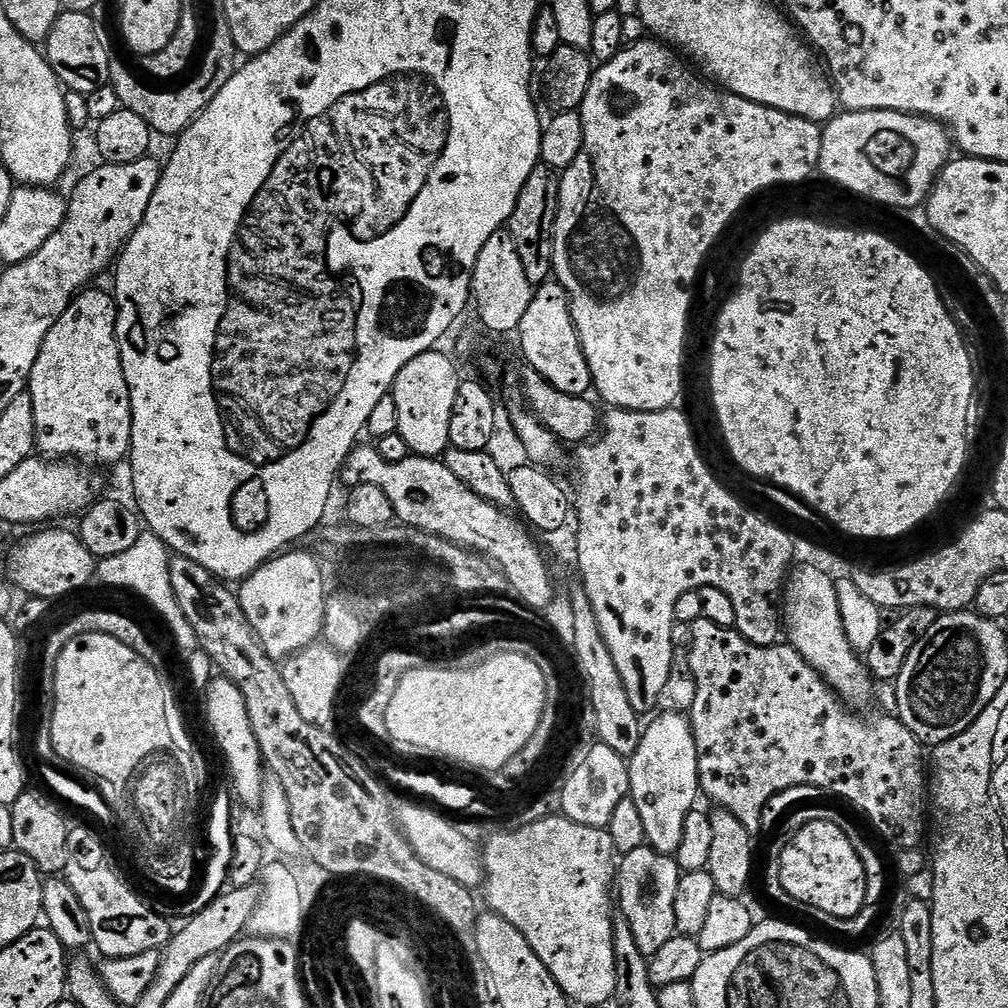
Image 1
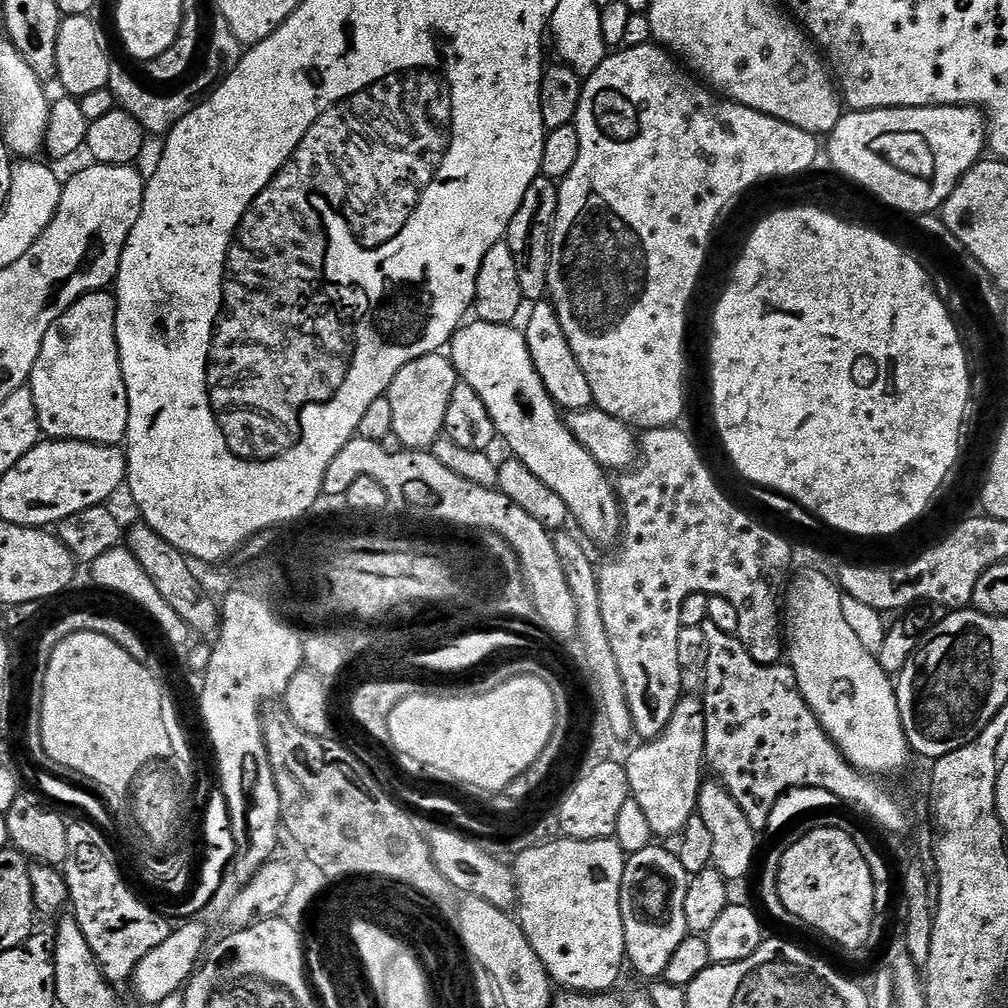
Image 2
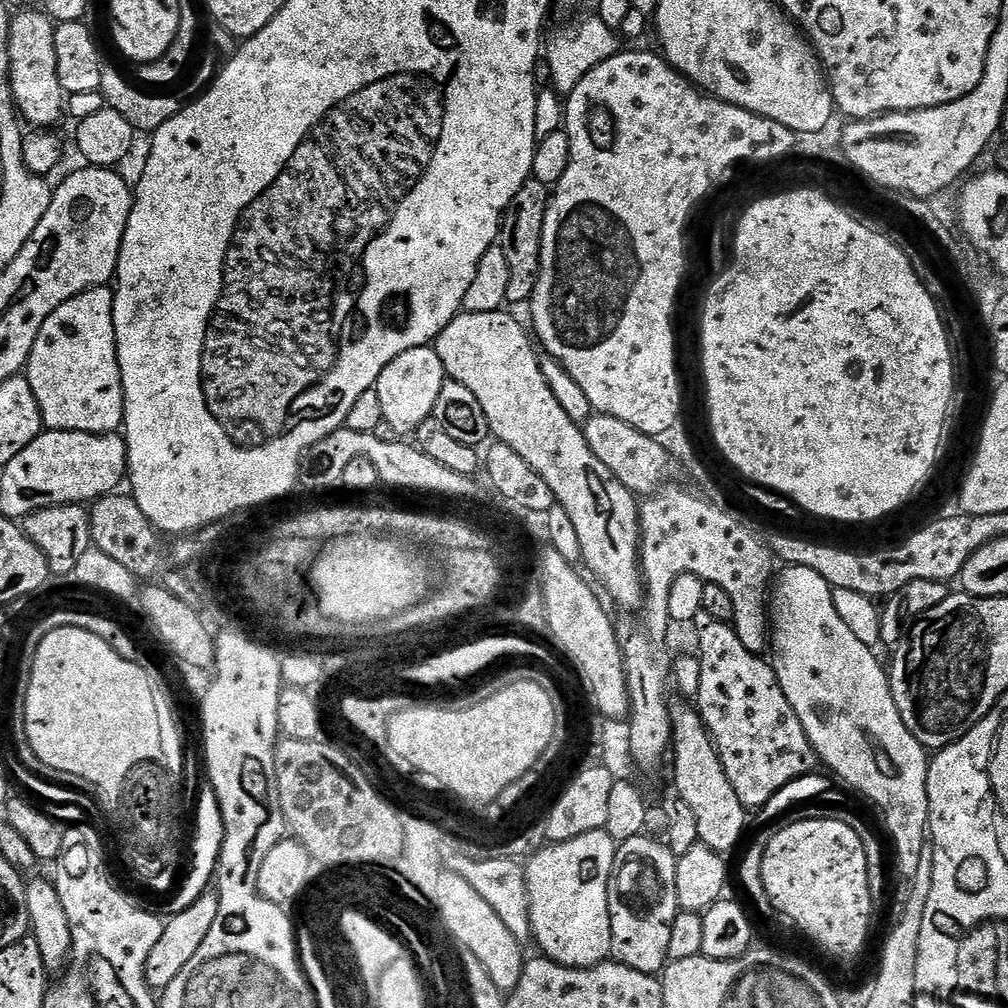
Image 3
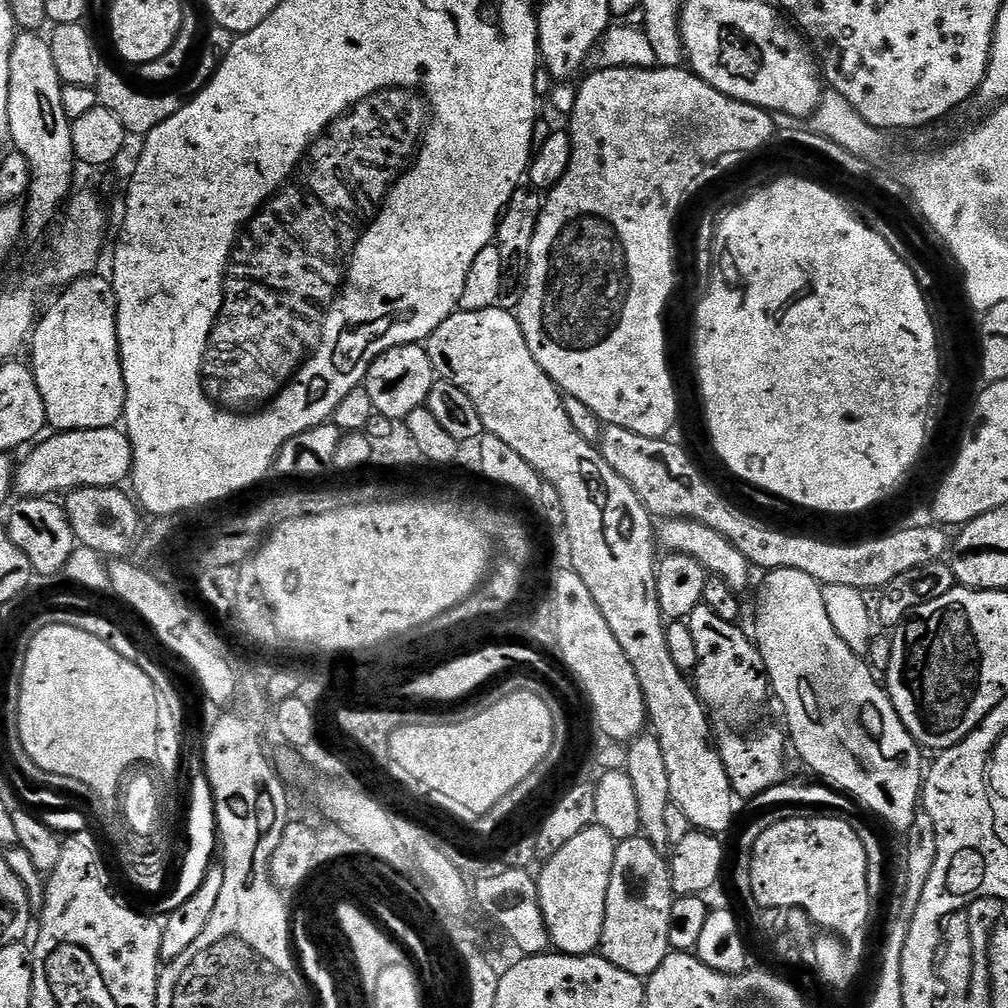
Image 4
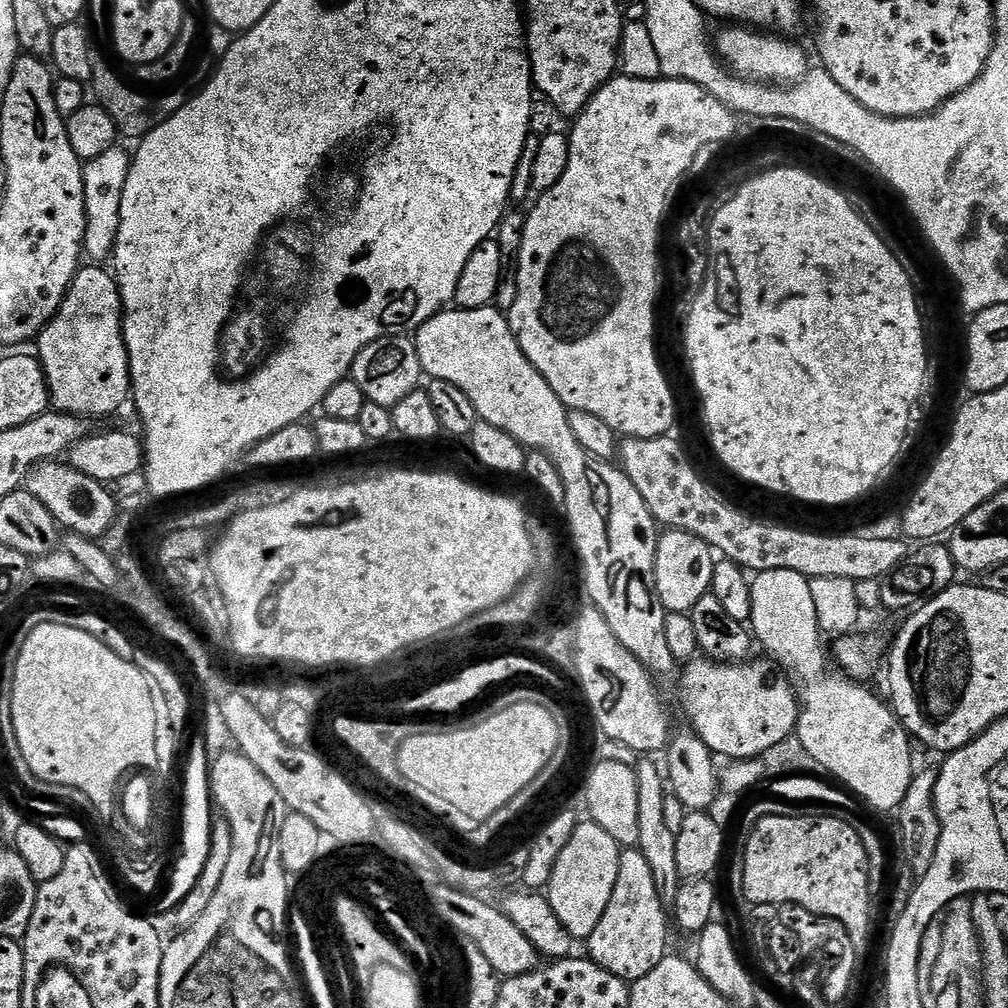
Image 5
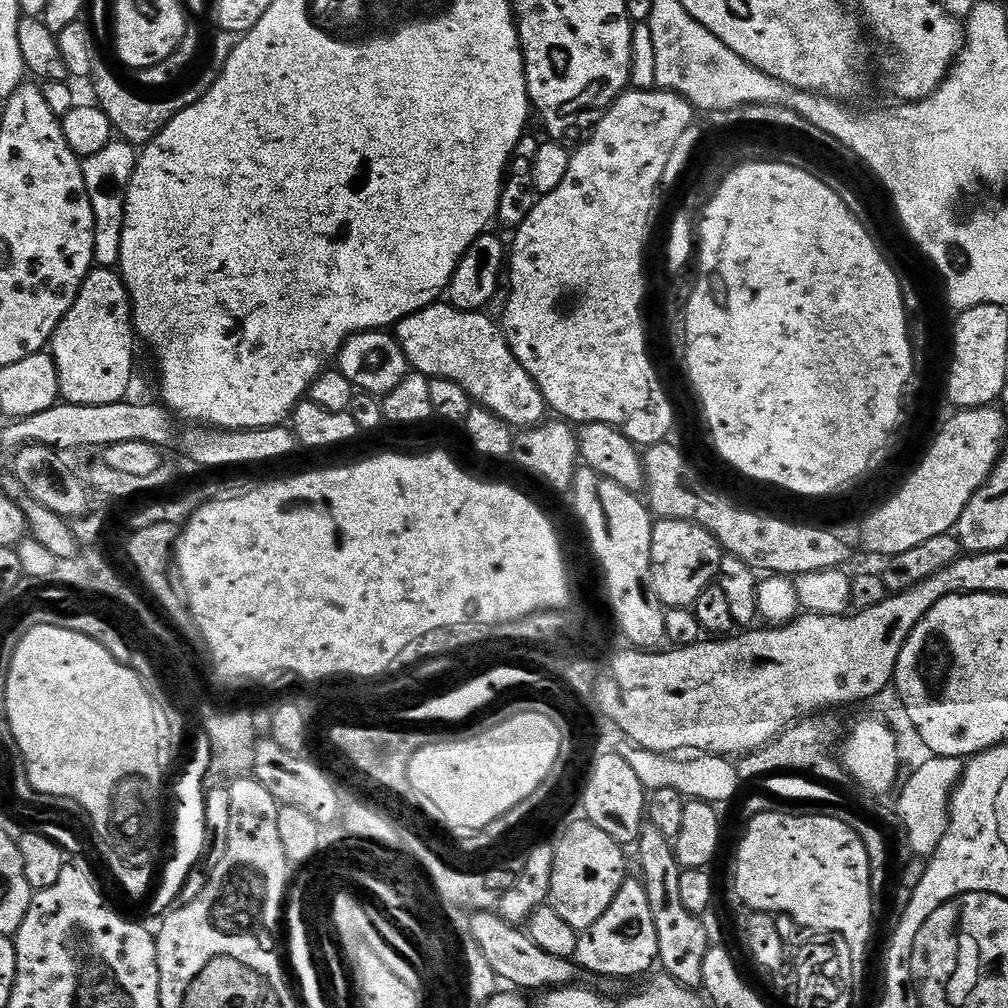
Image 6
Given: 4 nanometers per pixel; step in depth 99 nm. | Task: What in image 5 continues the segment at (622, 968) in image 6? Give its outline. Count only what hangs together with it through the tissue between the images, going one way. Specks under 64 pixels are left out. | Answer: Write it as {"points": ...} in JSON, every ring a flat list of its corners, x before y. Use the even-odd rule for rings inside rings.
{"points":[[639,847,623,849,610,906,606,906,602,922,594,926,594,934,587,938,587,955,602,966,602,970,610,970,610,974,618,978,635,982,664,960,669,951,668,924,670,926,670,916,662,898,658,898,658,886,654,886,654,873,646,863,646,854,642,854]]}

